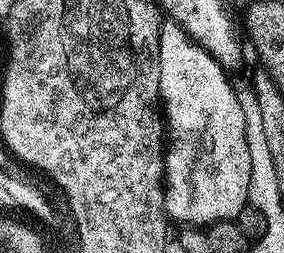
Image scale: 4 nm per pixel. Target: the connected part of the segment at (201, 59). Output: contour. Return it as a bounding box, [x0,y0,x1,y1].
[160,18,250,225]

